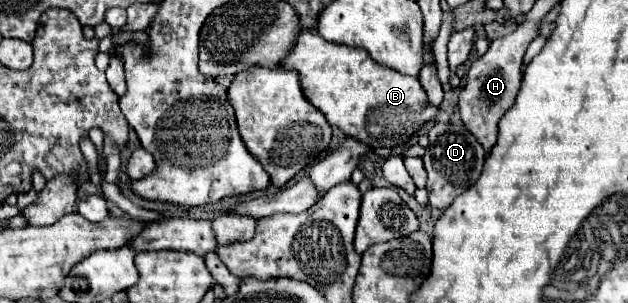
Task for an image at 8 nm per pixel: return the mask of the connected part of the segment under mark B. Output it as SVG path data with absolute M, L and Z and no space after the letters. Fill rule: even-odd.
M303 30L299 34L299 42L295 50L283 60L283 68L291 68L299 72L305 96L311 100L311 104L317 110L325 114L331 126L341 128L347 136L367 144L369 148L377 148L377 146L395 148L399 144L405 144L419 132L423 124L435 120L439 114L439 108L427 102L427 92L423 90L417 78L403 76L391 68L383 68L375 60L371 60L371 56L363 48L347 48L343 44L327 42L317 32Z

